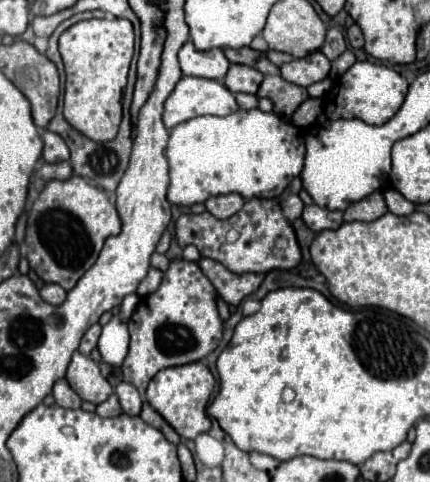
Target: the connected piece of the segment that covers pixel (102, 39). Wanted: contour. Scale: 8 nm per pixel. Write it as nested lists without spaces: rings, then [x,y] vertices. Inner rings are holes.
[[[125,18],[81,20],[67,28],[59,38],[59,54],[63,58],[67,78],[63,116],[75,130],[87,134],[87,138],[95,142],[107,142],[115,138],[119,130],[119,122],[123,116],[121,96],[135,52],[133,46],[133,24]]]

